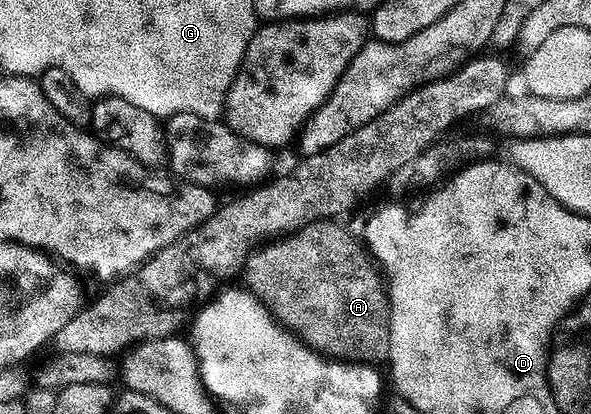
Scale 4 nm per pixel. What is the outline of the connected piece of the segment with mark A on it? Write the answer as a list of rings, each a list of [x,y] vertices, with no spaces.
[[[338,222],[306,224],[303,228],[297,228],[295,232],[285,235],[283,238],[277,238],[255,249],[252,255],[249,256],[248,261],[244,263],[242,280],[245,280],[243,283],[246,285],[247,291],[253,292],[267,306],[272,317],[279,324],[283,324],[292,336],[303,341],[313,352],[319,352],[325,358],[331,358],[341,362],[359,362],[376,366],[379,365],[379,360],[380,363],[387,361],[388,351],[390,350],[390,326],[388,325],[388,293],[386,291],[386,284],[382,279],[381,273],[378,271],[377,265],[374,263],[373,257],[366,251],[365,245],[357,237],[356,241],[342,225],[334,223]]]

